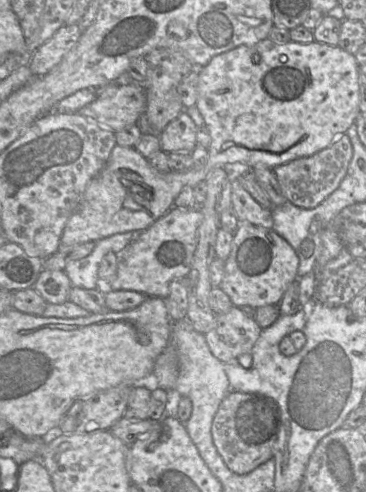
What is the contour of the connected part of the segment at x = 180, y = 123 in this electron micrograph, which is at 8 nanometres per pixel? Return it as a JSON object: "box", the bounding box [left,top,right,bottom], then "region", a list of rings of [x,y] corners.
{"box":[158,111,197,153],"region":[[[183,111],[158,134],[161,150],[165,153],[191,153],[197,147],[196,131],[197,126],[191,117]]]}

